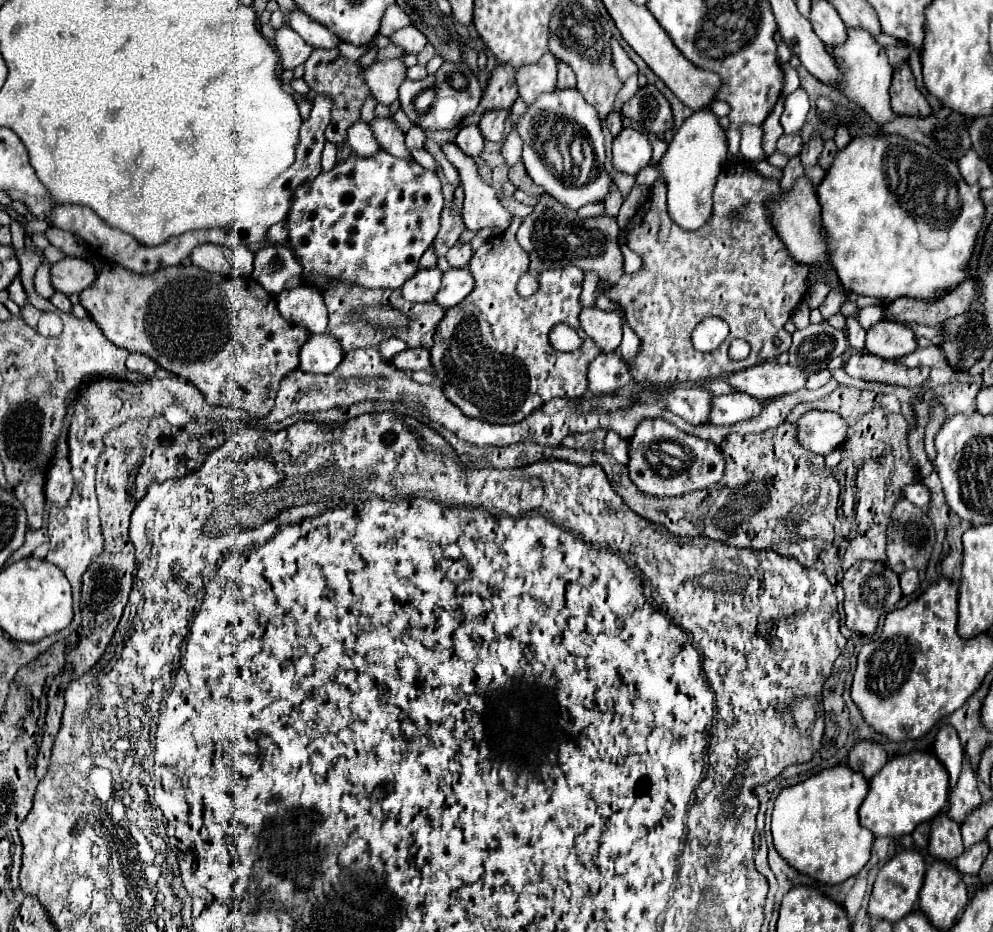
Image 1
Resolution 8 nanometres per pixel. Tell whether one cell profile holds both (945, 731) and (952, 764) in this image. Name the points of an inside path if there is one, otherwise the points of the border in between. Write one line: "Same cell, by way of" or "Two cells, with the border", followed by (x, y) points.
Same cell, by way of (945, 747), (955, 759)

